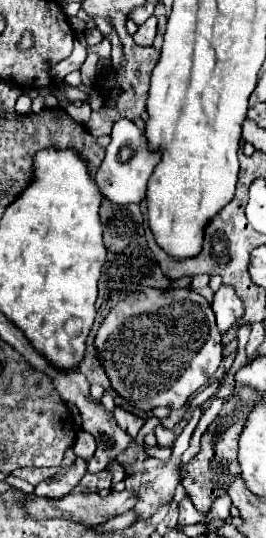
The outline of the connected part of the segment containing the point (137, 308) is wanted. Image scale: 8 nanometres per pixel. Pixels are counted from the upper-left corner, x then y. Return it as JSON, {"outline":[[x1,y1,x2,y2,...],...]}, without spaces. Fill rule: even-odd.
{"outline":[[168,288,166,292,156,292,150,296,146,294,146,290,142,290,130,294,126,300,120,300,102,320,94,338,94,346,96,356,104,372,108,374,112,388,136,410,150,412,156,406,168,406,172,410,182,408,186,400,216,374,222,362,220,340,222,338,216,328,212,306,204,296,190,288],[162,302,166,302,166,308,160,306]]}

